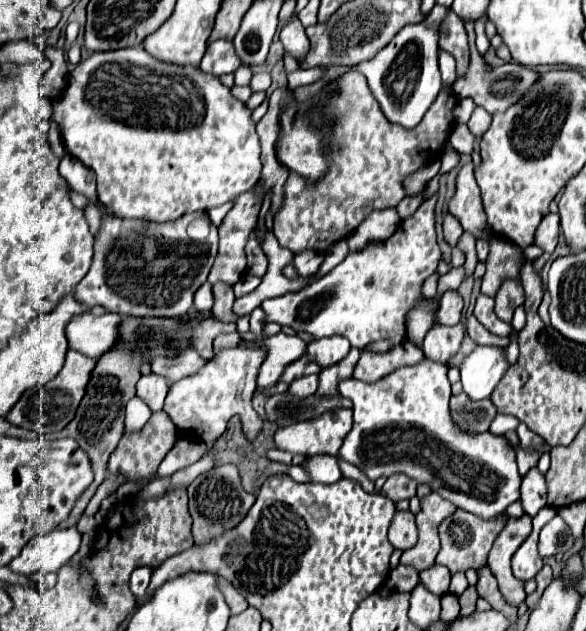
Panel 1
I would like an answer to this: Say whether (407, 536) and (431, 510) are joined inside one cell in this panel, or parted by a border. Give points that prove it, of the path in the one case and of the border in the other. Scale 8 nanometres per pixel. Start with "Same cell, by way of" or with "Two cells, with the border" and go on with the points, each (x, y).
Two cells, with the border (403, 552), (406, 552), (410, 547), (414, 547), (418, 542), (415, 516)

